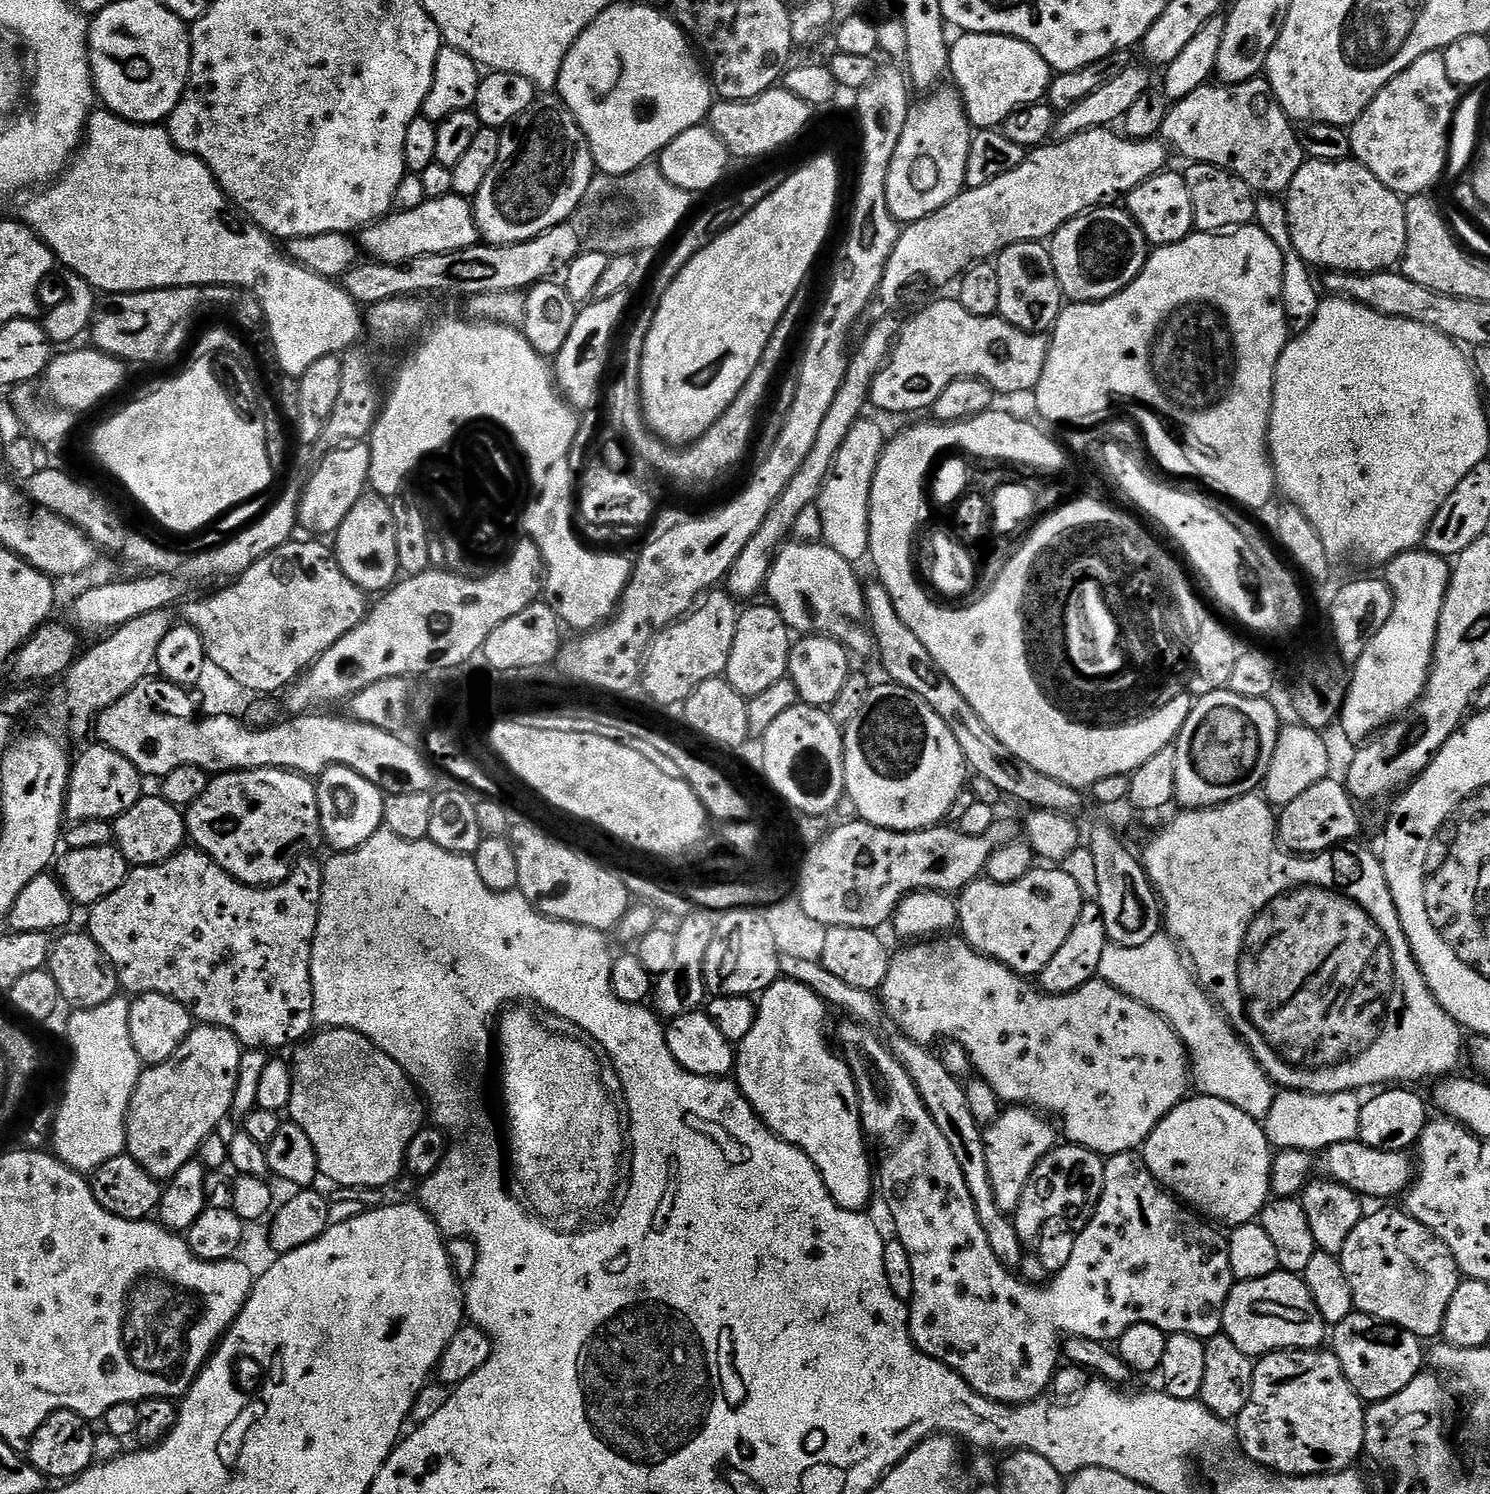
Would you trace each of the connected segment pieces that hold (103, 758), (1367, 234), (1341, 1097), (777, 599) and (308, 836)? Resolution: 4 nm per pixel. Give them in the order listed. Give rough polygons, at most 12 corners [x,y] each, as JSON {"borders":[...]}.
{"borders":[[[112,748],[77,759],[69,821],[115,821],[142,795],[142,774]],[[1305,159],[1286,193],[1313,269],[1399,265],[1405,201],[1364,164]],[[1280,1090],[1273,1149],[1320,1154],[1359,1137],[1359,1091]],[[823,542],[775,553],[766,596],[793,633],[877,651],[857,569]],[[213,775],[187,839],[253,888],[321,847],[315,783]]]}

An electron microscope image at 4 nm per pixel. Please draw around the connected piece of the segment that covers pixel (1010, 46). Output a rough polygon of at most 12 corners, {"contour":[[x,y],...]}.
{"contour":[[965,32],[948,67],[976,130],[1041,103],[1054,79],[1013,36]]}

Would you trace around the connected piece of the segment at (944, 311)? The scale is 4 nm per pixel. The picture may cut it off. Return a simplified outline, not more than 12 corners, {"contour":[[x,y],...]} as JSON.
{"contour":[[936,300],[902,324],[871,407],[928,410],[951,383],[1031,393],[1043,335]]}

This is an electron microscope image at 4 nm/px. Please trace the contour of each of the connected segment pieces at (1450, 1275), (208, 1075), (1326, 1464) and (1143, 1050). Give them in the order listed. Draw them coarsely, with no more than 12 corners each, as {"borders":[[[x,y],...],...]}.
{"borders":[[[1399,1207],[1369,1211],[1340,1265],[1355,1311],[1439,1337],[1462,1279]],[[193,1027],[145,1067],[127,1155],[168,1182],[229,1119],[242,1045]],[[1331,1350],[1259,1357],[1235,1421],[1282,1476],[1365,1455],[1365,1401]],[[963,935],[878,991],[1005,1105],[1135,1152],[1189,1095],[1180,1036],[1097,978],[1053,996]]]}

